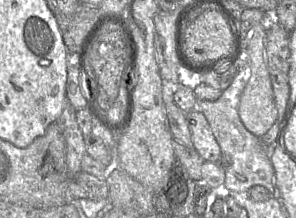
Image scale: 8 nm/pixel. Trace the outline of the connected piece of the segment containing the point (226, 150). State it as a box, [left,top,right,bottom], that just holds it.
[196,56,278,197]

